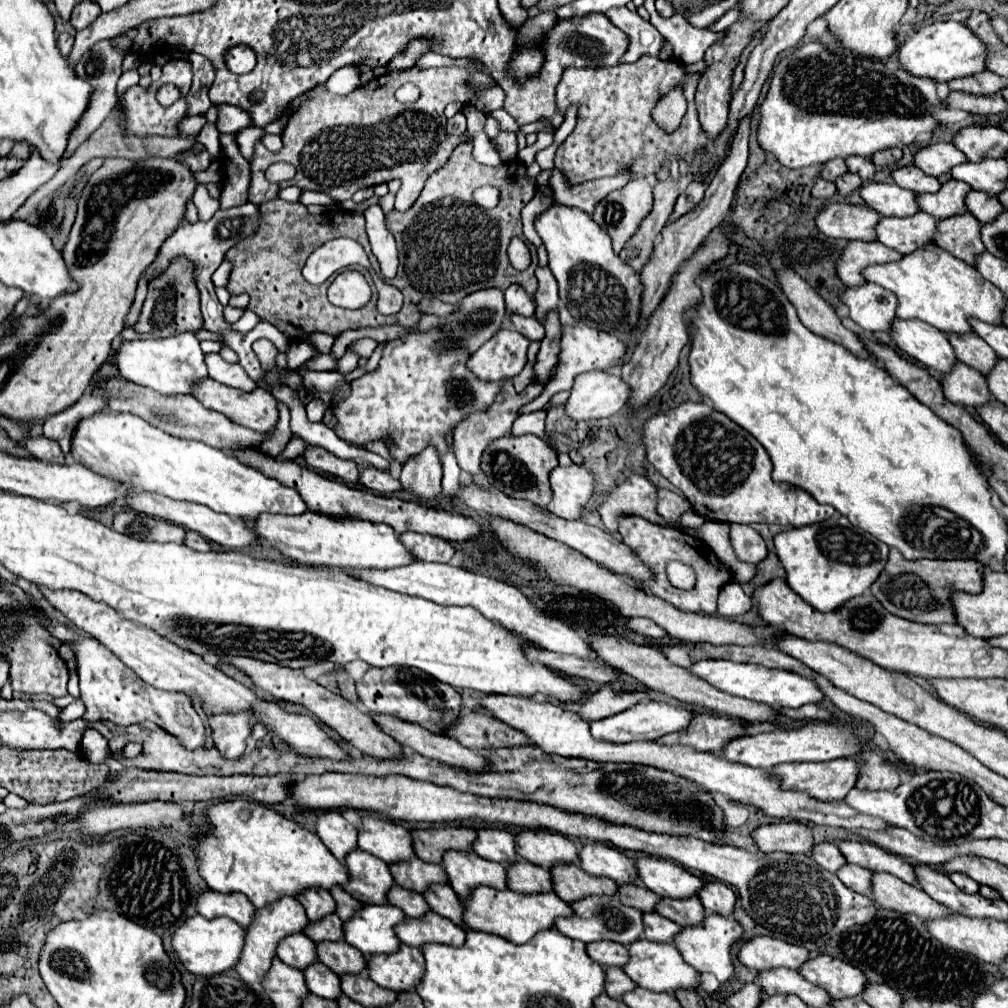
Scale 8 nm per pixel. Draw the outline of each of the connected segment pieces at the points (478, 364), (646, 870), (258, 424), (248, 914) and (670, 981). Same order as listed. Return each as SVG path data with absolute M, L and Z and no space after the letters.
M502 328L494 338L490 338L478 352L468 358L468 370L484 382L514 378L528 362L528 346L528 338L524 338L520 332Z
M644 854L634 864L642 884L664 898L690 898L704 886L698 876L686 872L672 860Z
M206 378L200 384L196 384L194 392L196 392L194 396L206 408L222 412L224 416L228 416L232 422L236 422L240 426L246 426L246 428L252 428L252 430L258 430L258 432L272 432L276 428L278 404L276 404L276 400L272 400L272 394L264 388L256 388L254 392L242 392L242 390L236 390L236 388L230 388L230 386L218 384L216 380Z
M214 890L202 892L198 896L196 910L204 918L228 916L228 918L236 920L242 928L248 928L252 924L252 916L254 916L252 902L244 894L238 894L238 892L230 892L230 894L222 894L222 892L214 892Z
M636 940L636 944L628 946L630 960L624 966L624 972L634 980L636 986L648 988L654 992L668 992L672 994L676 988L698 988L698 972L684 962L680 956L678 948L668 942L668 944L654 944L652 940Z

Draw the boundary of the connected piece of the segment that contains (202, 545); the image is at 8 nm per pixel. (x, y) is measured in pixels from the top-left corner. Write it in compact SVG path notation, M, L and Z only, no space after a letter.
M186 532L184 544L186 544L188 548L192 548L192 550L198 550L198 552L210 552L208 542L206 542L200 534L196 534L196 532Z

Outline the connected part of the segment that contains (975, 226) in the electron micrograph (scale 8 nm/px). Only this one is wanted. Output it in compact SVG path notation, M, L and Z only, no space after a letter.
M970 212L938 220L934 244L966 264L972 264L974 256L984 252L984 244L980 242L980 222Z

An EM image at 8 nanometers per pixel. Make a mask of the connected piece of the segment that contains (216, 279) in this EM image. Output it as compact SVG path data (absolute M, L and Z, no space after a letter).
M224 260L224 262L217 268L212 276L212 281L215 287L226 287L230 272L232 272L232 264L230 264L228 260Z

